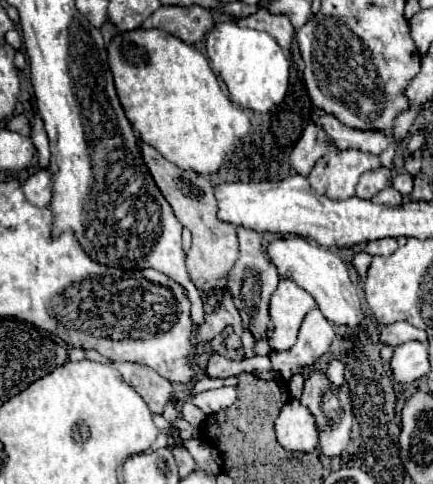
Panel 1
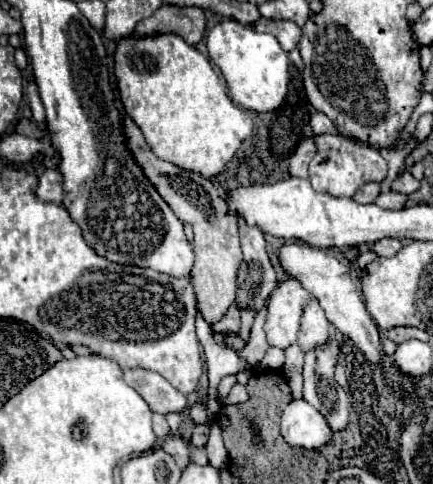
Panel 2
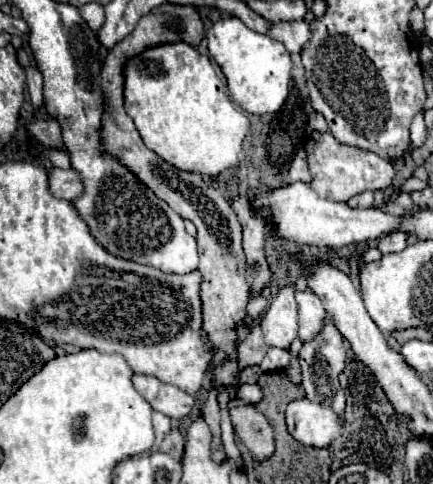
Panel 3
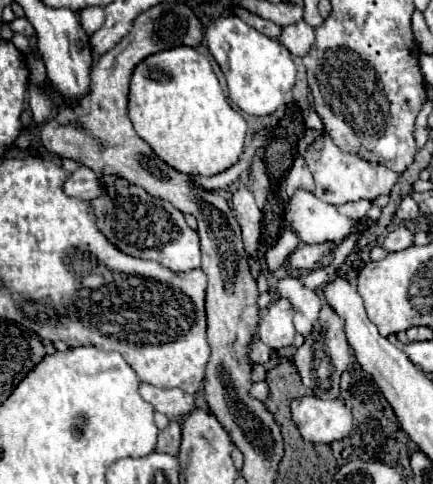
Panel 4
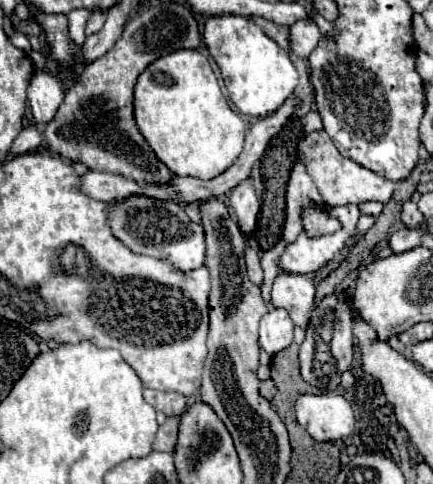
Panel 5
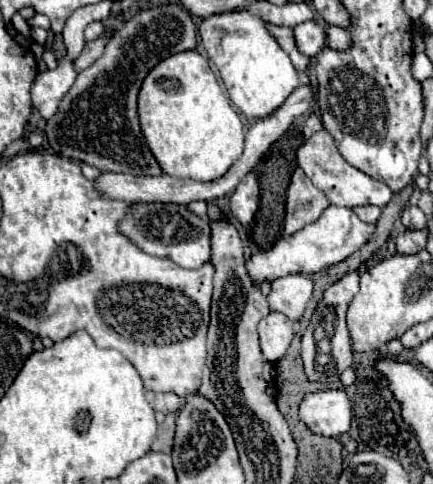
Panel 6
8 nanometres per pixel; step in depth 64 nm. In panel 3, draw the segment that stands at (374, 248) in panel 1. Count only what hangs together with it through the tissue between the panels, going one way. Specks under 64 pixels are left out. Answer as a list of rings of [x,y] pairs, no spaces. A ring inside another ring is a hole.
[[[390,232],[378,242],[378,248],[380,248],[382,254],[390,254],[390,252],[404,250],[406,244],[408,244],[408,234],[406,232]]]

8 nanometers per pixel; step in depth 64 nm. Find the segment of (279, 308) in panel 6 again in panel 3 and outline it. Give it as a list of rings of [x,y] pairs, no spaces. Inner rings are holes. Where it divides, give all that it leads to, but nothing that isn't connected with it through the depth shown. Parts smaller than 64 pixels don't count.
[[[310,290],[296,292],[296,304],[298,304],[298,336],[302,342],[308,342],[320,332],[326,310],[320,304],[320,298]]]

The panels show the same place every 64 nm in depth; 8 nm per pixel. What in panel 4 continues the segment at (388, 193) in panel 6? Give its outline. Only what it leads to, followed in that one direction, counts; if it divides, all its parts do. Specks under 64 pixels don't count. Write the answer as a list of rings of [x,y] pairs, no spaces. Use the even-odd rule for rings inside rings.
[[[308,130],[298,142],[298,154],[304,158],[304,162],[308,164],[310,172],[314,176],[314,182],[316,182],[314,194],[320,200],[334,204],[334,206],[340,206],[346,202],[356,202],[356,200],[374,200],[382,194],[388,196],[398,180],[398,174],[394,174],[392,170],[388,170],[380,164],[370,164],[356,154],[342,152],[326,132]]]

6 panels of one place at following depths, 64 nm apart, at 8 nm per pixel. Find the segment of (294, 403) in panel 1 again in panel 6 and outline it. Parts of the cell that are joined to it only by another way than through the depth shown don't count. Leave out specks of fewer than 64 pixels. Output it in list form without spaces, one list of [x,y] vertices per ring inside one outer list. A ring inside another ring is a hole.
[[[318,390],[308,394],[300,404],[300,418],[312,432],[322,436],[338,436],[348,432],[352,408],[346,390]]]

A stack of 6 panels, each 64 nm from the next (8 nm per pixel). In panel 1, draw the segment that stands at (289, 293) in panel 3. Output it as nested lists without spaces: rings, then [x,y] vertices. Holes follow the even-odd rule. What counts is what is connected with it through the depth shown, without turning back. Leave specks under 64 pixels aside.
[[[280,280],[270,298],[270,320],[274,328],[268,330],[268,344],[272,350],[288,350],[296,344],[296,336],[304,316],[316,306],[314,298],[302,290],[294,280]]]

